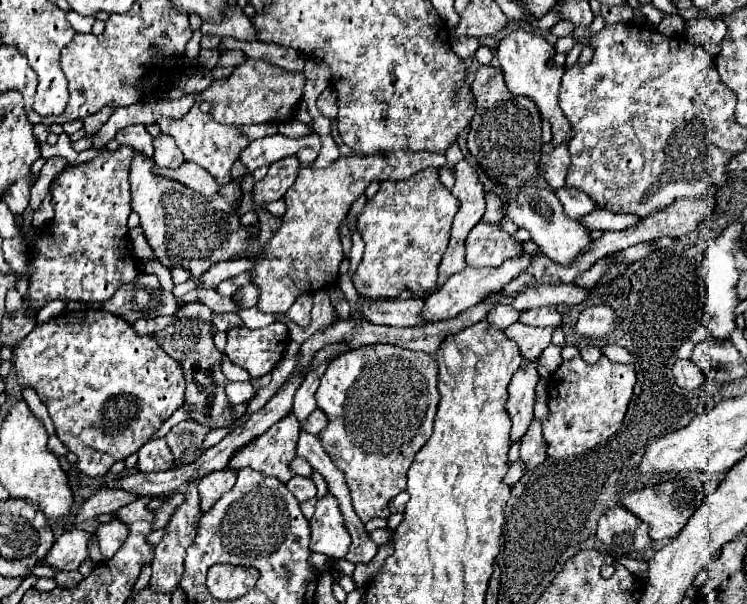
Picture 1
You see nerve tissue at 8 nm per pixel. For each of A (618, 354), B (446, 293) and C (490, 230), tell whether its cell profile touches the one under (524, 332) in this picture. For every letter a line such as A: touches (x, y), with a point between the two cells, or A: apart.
A: apart
B: apart
C: apart

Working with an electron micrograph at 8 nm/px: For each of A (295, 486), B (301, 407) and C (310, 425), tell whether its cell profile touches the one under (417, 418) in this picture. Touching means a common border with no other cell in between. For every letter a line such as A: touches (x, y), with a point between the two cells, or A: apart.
A: apart
B: touches (318, 385)
C: touches (326, 418)

